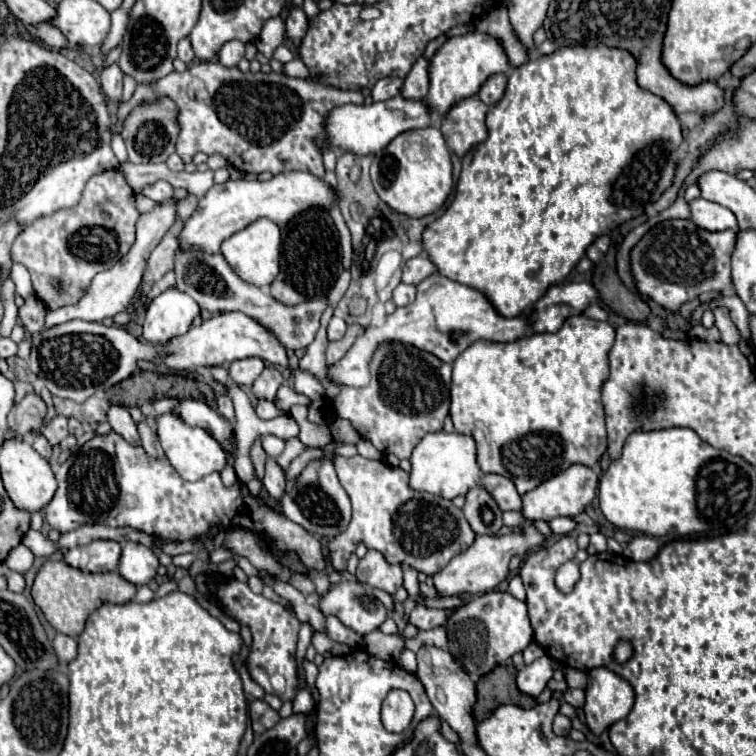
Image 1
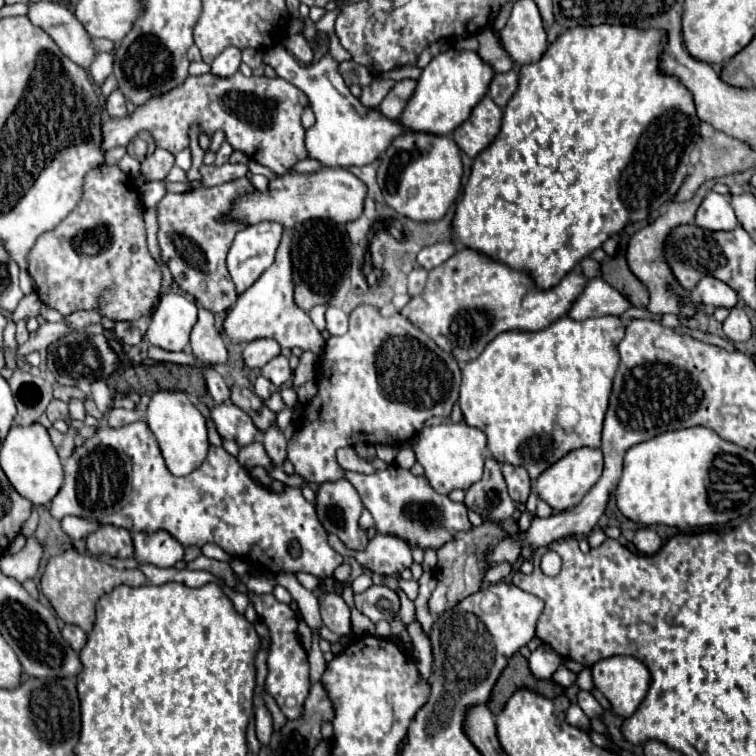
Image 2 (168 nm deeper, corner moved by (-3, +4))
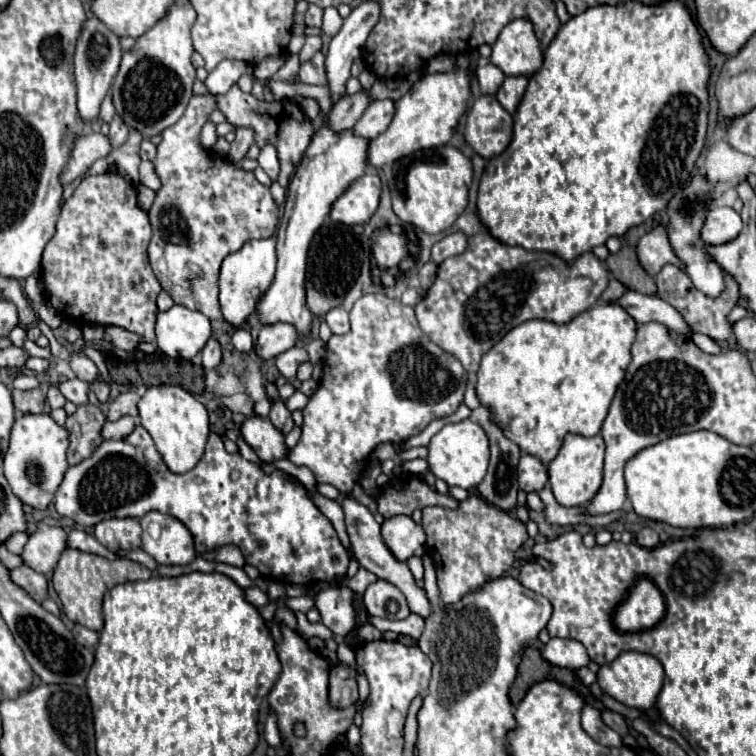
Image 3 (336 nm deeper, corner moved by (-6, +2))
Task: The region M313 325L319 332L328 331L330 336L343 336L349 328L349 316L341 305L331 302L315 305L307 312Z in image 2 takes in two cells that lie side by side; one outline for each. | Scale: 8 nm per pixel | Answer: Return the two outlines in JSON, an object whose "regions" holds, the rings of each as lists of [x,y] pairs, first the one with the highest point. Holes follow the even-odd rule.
{"regions":[[[[328,302],[315,305],[310,309],[309,312],[307,312],[307,315],[309,315],[309,318],[311,319],[313,325],[315,325],[316,329],[318,329],[319,332],[323,332],[326,329],[325,313],[331,304],[331,302]]],[[[331,304],[325,313],[326,330],[328,331],[329,335],[345,335],[349,328],[349,316],[350,314],[345,313],[341,305],[337,304],[337,307],[335,307],[335,304]]]]}

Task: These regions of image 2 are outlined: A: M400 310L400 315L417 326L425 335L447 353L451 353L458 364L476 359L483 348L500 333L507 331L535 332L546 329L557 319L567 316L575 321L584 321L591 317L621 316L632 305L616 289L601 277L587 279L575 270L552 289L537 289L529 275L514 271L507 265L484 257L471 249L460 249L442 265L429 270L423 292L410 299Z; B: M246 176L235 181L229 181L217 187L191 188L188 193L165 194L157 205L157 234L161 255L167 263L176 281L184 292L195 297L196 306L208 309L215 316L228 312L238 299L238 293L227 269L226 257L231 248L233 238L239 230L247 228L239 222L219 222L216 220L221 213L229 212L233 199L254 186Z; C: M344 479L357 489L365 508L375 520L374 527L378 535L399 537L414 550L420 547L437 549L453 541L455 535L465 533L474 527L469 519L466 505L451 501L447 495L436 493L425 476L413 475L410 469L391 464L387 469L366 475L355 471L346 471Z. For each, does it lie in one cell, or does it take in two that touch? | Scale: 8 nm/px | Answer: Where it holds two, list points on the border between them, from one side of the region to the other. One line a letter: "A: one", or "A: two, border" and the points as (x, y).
A: two, border (588, 279), (570, 304), (565, 313), (566, 315)
B: one
C: one

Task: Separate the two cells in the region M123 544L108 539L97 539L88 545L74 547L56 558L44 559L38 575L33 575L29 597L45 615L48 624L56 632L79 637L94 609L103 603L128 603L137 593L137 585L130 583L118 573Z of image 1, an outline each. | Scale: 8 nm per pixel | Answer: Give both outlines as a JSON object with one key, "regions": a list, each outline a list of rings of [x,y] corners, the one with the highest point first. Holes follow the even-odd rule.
{"regions":[[[[97,539],[88,545],[74,547],[62,553],[68,565],[87,573],[104,573],[118,570],[123,544],[108,539]]],[[[58,558],[58,561],[54,561],[55,559],[44,559],[42,561],[44,563],[42,569],[38,571],[38,575],[33,575],[32,577],[34,582],[29,589],[29,592],[32,591],[32,595],[29,593],[29,597],[33,600],[33,604],[44,613],[48,624],[56,632],[65,633],[65,635],[71,635],[71,637],[79,637],[85,629],[85,623],[90,613],[98,608],[99,605],[106,602],[116,604],[128,603],[128,601],[134,599],[134,595],[137,593],[137,585],[128,582],[117,570],[91,574],[68,565],[62,558]]]]}

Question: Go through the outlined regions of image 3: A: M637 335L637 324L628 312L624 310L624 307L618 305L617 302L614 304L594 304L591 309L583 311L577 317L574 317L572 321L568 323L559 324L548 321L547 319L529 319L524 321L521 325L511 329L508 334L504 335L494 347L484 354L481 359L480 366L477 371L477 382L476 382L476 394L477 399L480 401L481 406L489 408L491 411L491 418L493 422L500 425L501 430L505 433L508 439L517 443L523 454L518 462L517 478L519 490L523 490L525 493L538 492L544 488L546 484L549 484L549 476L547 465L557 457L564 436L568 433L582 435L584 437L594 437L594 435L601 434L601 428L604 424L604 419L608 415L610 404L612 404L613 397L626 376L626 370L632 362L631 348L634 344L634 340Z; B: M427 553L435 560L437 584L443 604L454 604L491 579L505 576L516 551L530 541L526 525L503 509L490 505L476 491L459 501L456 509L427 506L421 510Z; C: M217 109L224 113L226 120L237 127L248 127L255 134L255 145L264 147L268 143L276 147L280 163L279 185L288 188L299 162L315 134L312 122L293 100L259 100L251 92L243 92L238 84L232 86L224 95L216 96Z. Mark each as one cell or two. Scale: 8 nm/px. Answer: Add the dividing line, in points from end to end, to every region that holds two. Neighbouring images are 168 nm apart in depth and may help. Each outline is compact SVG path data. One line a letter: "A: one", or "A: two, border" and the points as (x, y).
A: two, border (523, 453), (533, 454), (546, 466)
B: one
C: one

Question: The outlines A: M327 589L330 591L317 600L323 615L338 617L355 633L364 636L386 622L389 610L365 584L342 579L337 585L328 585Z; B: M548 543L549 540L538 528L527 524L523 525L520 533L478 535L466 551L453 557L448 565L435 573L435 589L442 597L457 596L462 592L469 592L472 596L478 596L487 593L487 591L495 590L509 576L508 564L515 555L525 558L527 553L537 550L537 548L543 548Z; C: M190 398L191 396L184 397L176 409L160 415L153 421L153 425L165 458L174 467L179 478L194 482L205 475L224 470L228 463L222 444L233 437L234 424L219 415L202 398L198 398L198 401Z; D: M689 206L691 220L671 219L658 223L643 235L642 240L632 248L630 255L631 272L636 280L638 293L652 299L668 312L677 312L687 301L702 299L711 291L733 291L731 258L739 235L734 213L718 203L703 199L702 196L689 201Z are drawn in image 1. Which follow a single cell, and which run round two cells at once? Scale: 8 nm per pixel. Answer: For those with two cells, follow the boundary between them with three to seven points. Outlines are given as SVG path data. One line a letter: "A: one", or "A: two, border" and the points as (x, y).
A: one
B: one
C: two, border (172, 412), (176, 413), (188, 424), (203, 428), (221, 445)
D: two, border (690, 220), (701, 228), (710, 231), (719, 231), (726, 228), (736, 228), (738, 230)

